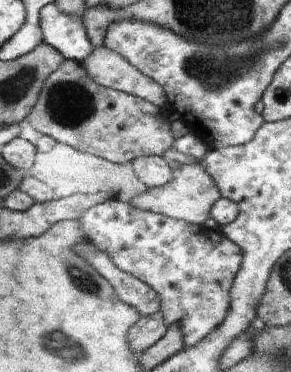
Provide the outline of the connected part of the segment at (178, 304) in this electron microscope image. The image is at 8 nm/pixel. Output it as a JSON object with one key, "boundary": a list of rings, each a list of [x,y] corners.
{"boundary":[[[118,198],[89,208],[78,220],[89,243],[105,252],[117,268],[142,280],[155,290],[165,326],[177,323],[183,334],[184,348],[199,344],[225,320],[231,304],[230,288],[242,265],[243,255],[240,247],[225,238],[218,229],[208,229],[172,219],[161,213],[143,212],[131,206],[129,201],[123,202]]]}

